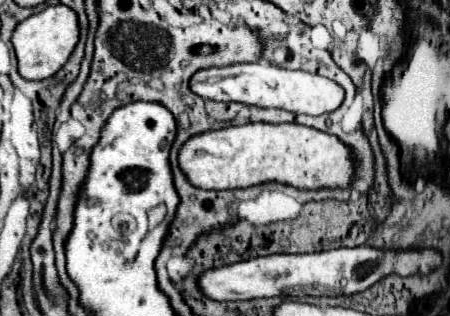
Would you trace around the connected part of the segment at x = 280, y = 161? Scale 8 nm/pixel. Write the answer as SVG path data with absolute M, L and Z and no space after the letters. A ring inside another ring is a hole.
M243 124L229 126L199 136L191 136L177 154L179 168L191 180L191 186L203 190L229 190L229 188L249 188L263 182L281 182L301 190L319 188L347 188L353 176L353 150L343 144L337 136L307 128L301 124Z

